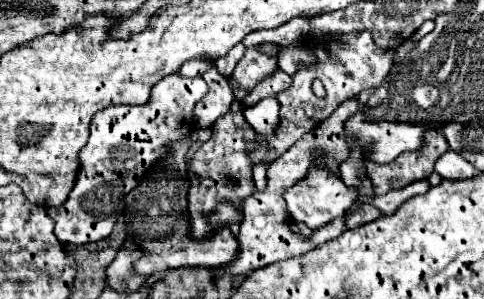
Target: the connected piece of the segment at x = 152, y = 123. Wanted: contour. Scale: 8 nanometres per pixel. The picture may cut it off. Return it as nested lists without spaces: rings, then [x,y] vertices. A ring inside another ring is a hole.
[[[170,74],[152,88],[152,94],[144,105],[110,106],[94,114],[90,122],[90,140],[80,152],[80,170],[76,184],[68,200],[54,208],[48,208],[48,216],[54,220],[54,234],[64,244],[88,244],[110,236],[116,216],[124,210],[124,196],[136,188],[146,166],[164,158],[166,142],[170,138],[182,138],[192,130],[194,104],[208,94],[208,84],[202,78],[182,78]]]

